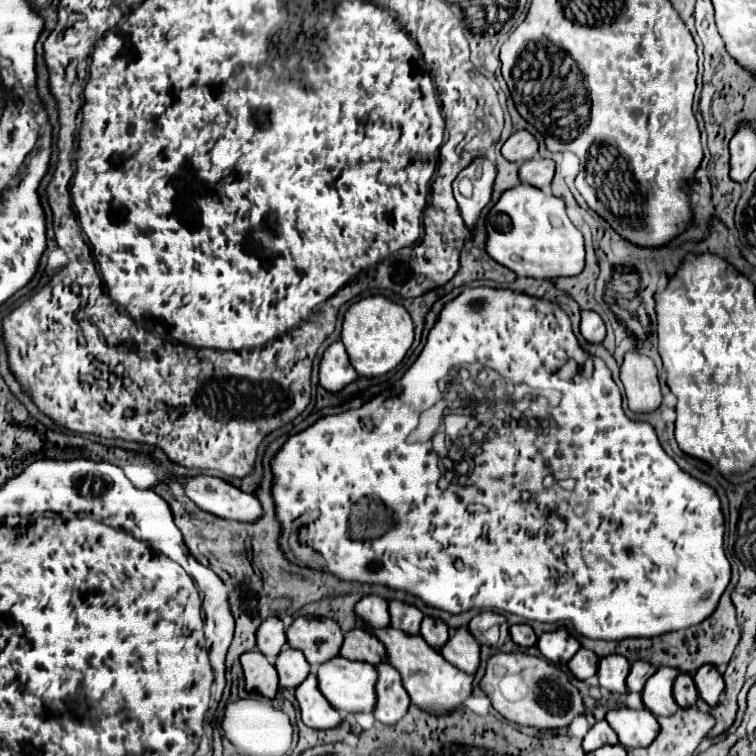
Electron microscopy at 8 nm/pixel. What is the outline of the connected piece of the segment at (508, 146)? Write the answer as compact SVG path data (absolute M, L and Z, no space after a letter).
M521 129L521 131L511 133L511 137L505 141L501 151L503 151L505 159L515 161L515 163L523 163L523 161L529 161L537 155L537 139L529 131Z

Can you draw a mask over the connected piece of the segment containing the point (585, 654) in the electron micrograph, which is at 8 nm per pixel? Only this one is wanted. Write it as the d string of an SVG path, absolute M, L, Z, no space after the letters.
M579 649L569 661L569 671L581 681L593 677L597 673L597 667L599 667L599 657L587 649Z

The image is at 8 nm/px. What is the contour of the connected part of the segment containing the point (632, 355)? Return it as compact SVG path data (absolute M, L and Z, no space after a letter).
M637 351L625 353L621 365L621 381L625 385L625 395L631 411L647 413L659 407L661 389L657 369L647 355L641 355Z

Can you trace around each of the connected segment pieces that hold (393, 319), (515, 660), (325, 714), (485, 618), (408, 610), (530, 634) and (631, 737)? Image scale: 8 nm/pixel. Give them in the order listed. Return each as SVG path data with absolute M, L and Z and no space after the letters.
M369 295L355 301L345 311L341 341L345 343L349 359L359 375L379 377L397 367L405 357L413 343L413 321L403 305L393 303L385 295Z
M495 653L487 661L487 673L481 679L481 689L491 699L493 707L511 723L537 727L537 729L561 729L575 717L585 713L583 697L569 683L569 677L553 667L549 661L517 653Z
M315 671L297 687L295 697L301 707L301 719L311 729L335 729L343 719L341 715L329 705L329 701L321 695L317 687Z
M483 611L479 615L475 615L469 623L469 631L473 633L473 637L483 643L483 631L487 631L489 627L497 625L501 629L501 637L499 637L499 643L497 645L503 645L509 637L509 625L507 625L507 619L503 615L497 615L497 613L489 613L489 611Z
M391 601L389 613L391 613L391 625L395 629L399 629L407 635L419 635L423 613L417 607L405 605L405 603L399 603L399 601Z
M513 625L511 627L511 639L519 647L533 647L537 643L537 635L529 625Z
M613 709L605 719L625 749L647 747L659 733L659 723L649 709Z

